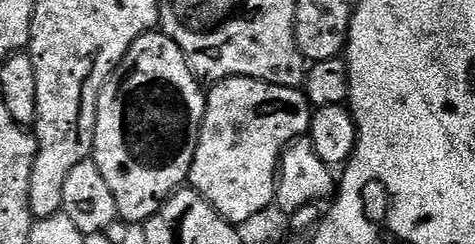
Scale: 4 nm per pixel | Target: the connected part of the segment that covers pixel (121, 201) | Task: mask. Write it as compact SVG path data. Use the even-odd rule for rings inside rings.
M153 31L139 37L130 51L126 51L120 69L123 72L113 73L100 92L90 159L98 171L102 171L102 179L106 179L110 186L117 218L136 227L149 221L164 206L164 202L169 201L173 193L191 178L194 151L198 147L208 99L205 86L194 75L178 43L174 43L174 39L162 31Z

